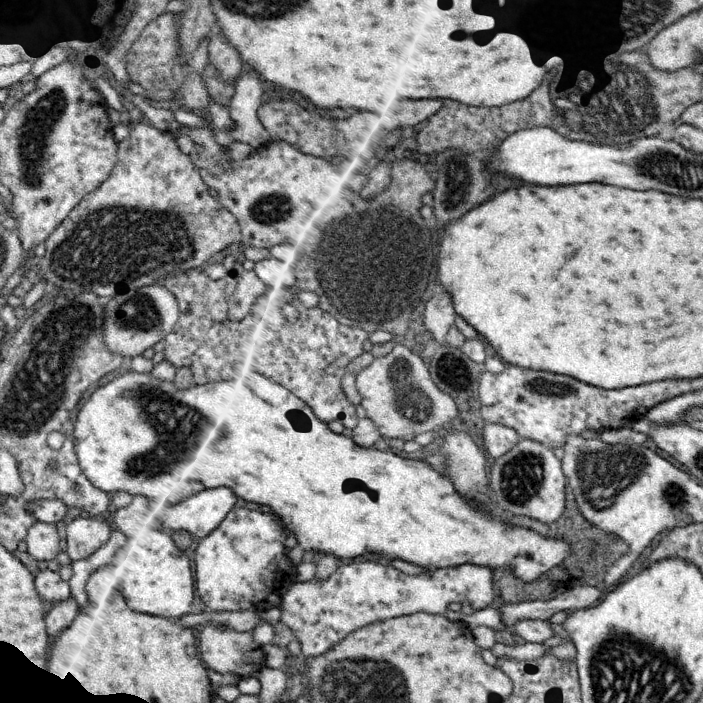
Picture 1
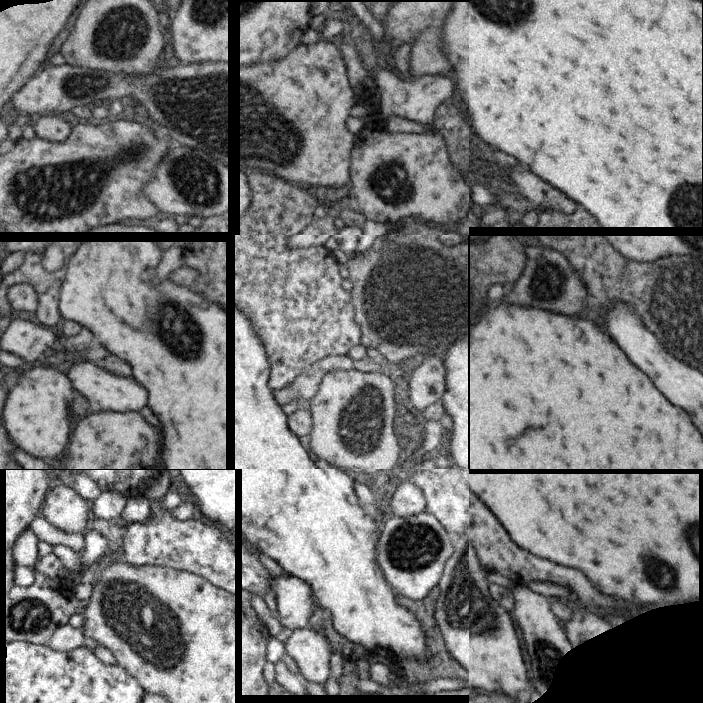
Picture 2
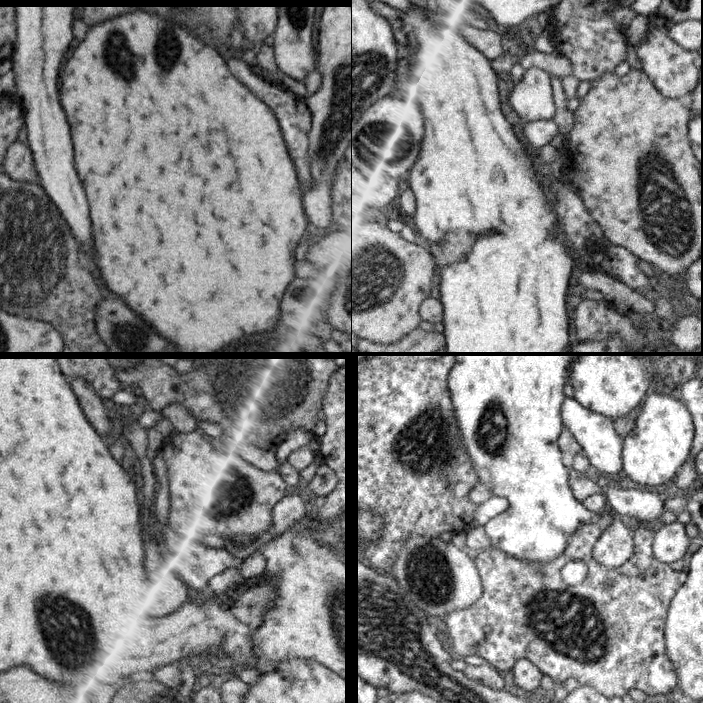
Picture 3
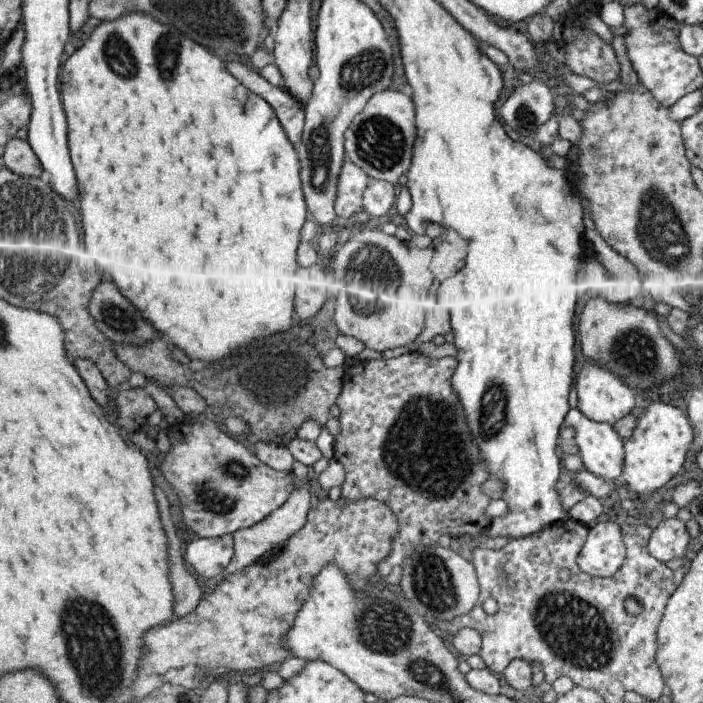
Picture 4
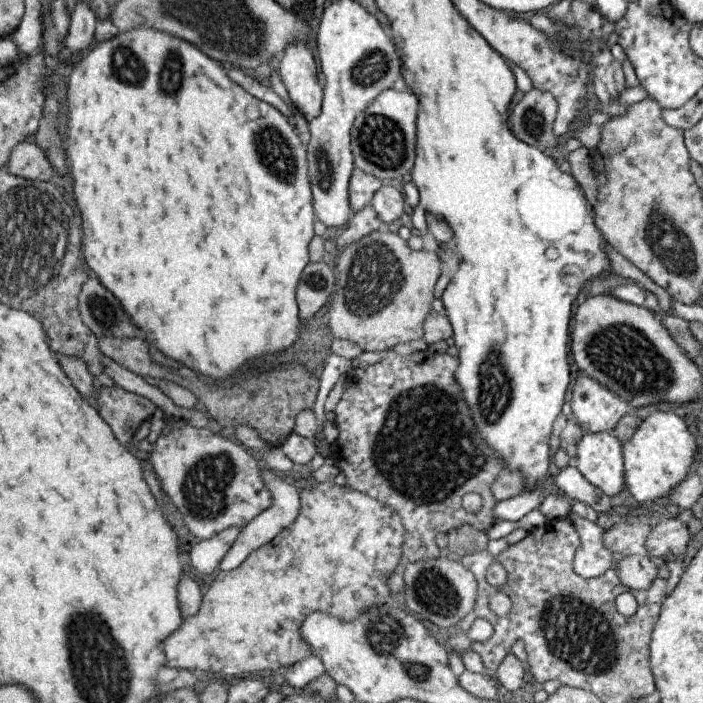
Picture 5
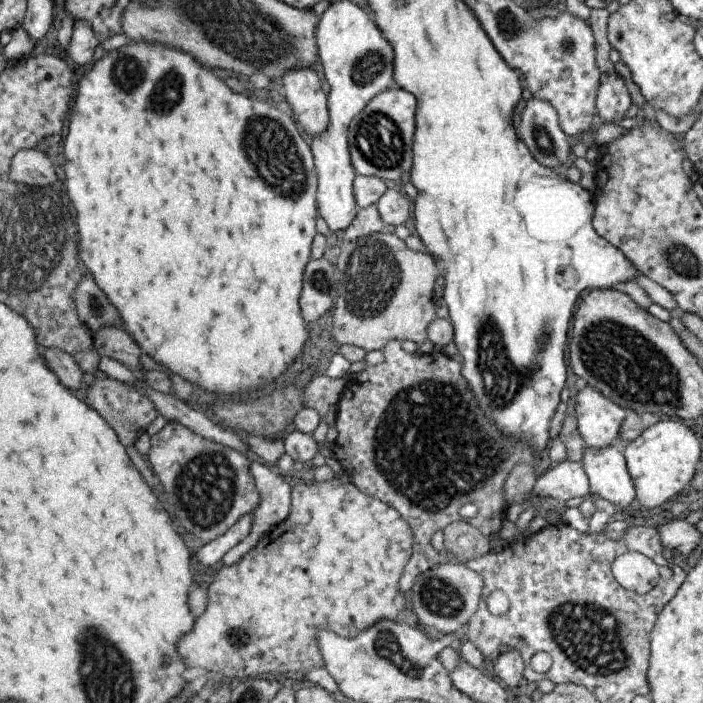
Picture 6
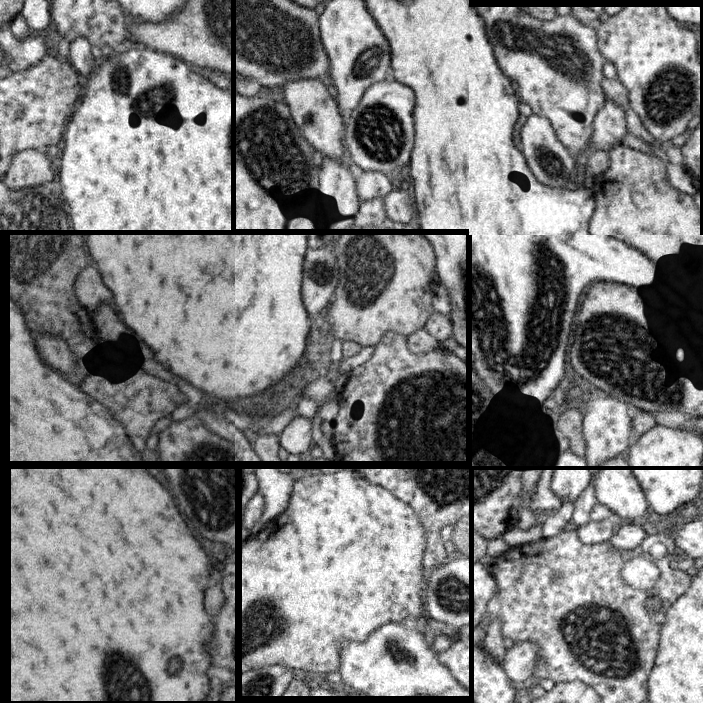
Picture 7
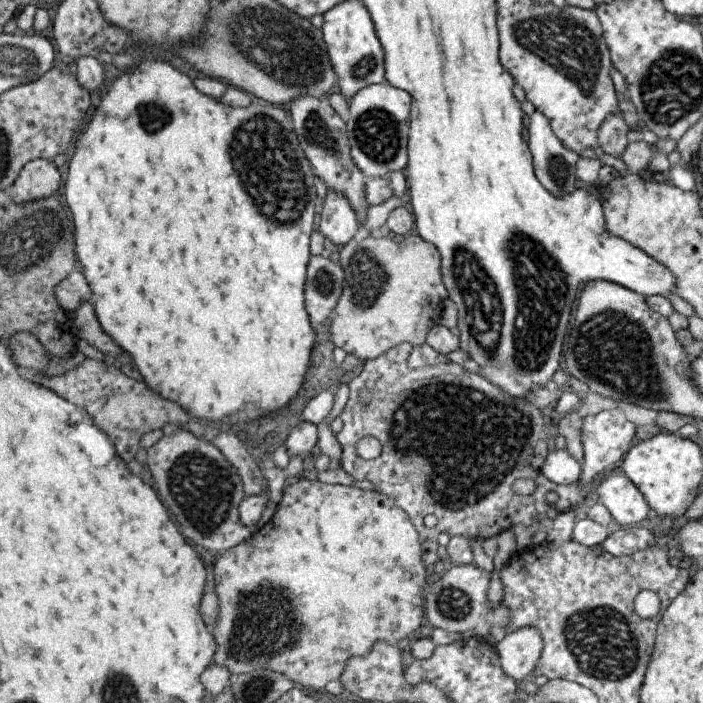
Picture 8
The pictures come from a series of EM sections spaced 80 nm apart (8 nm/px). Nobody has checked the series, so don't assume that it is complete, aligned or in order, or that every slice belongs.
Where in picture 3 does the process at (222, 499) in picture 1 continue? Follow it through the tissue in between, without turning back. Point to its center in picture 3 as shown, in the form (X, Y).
(602, 447)

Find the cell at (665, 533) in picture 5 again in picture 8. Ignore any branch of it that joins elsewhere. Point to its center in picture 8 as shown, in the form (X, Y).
(698, 542)

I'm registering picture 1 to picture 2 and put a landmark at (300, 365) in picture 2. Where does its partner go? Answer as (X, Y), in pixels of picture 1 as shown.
(324, 388)

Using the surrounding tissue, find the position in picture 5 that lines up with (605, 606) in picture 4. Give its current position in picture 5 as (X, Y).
(600, 606)

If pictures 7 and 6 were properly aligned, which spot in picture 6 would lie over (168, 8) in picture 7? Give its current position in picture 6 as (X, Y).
(172, 12)

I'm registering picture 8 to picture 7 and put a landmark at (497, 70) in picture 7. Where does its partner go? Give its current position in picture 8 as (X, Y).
(500, 64)

